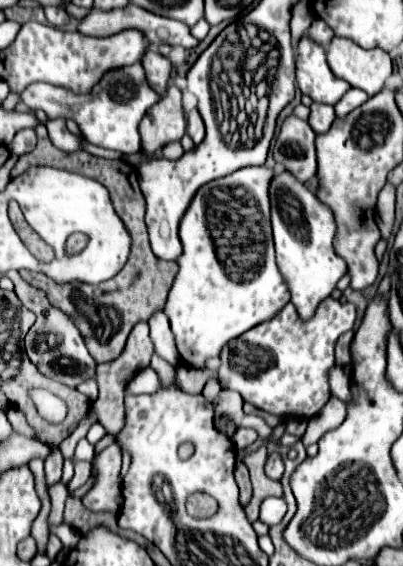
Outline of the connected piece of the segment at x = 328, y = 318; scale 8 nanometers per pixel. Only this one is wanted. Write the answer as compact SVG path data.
M328 297L324 303L320 303L318 313L306 323L300 321L294 305L288 303L282 311L276 313L274 319L268 319L268 321L252 327L250 331L246 331L242 337L230 341L222 349L222 357L220 357L222 367L218 371L214 371L212 375L220 379L224 389L238 391L244 401L256 405L262 411L274 413L282 419L284 417L306 417L306 419L310 419L316 413L320 413L320 409L332 397L328 375L330 375L332 367L336 365L334 347L336 347L336 341L340 339L340 335L354 329L354 323L356 323L356 305L354 303L340 303L338 299Z

